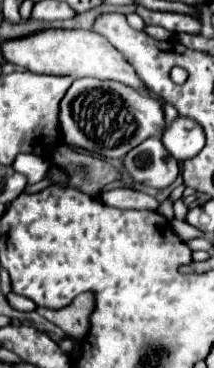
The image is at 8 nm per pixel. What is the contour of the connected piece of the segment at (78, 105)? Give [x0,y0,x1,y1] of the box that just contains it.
[59,78,165,158]

